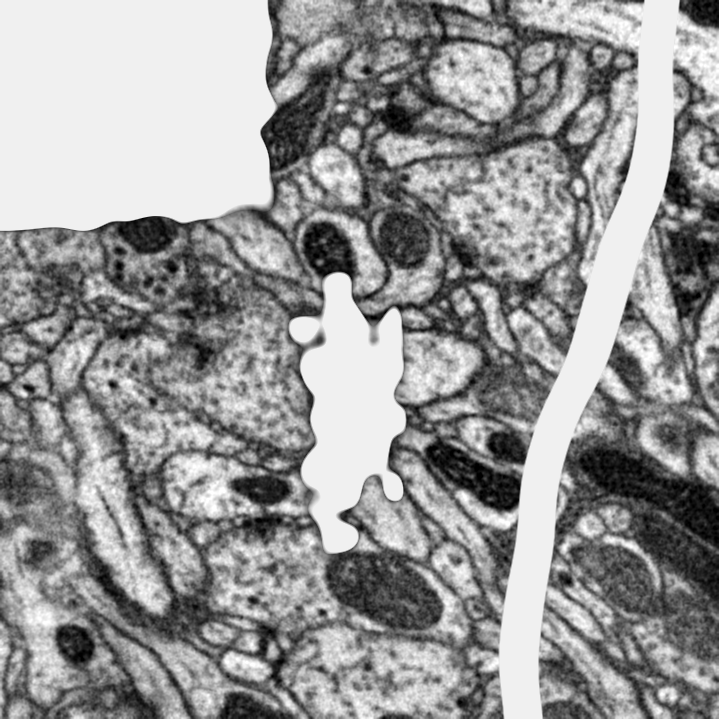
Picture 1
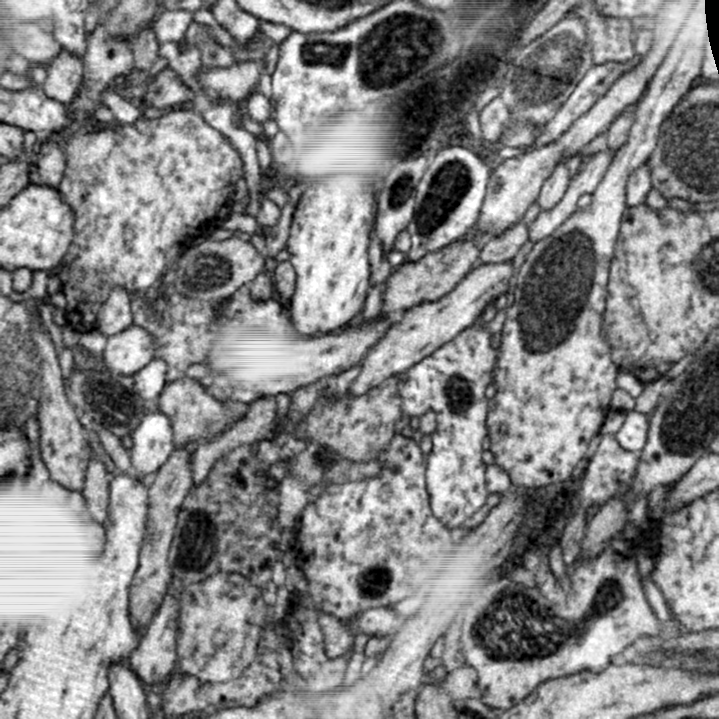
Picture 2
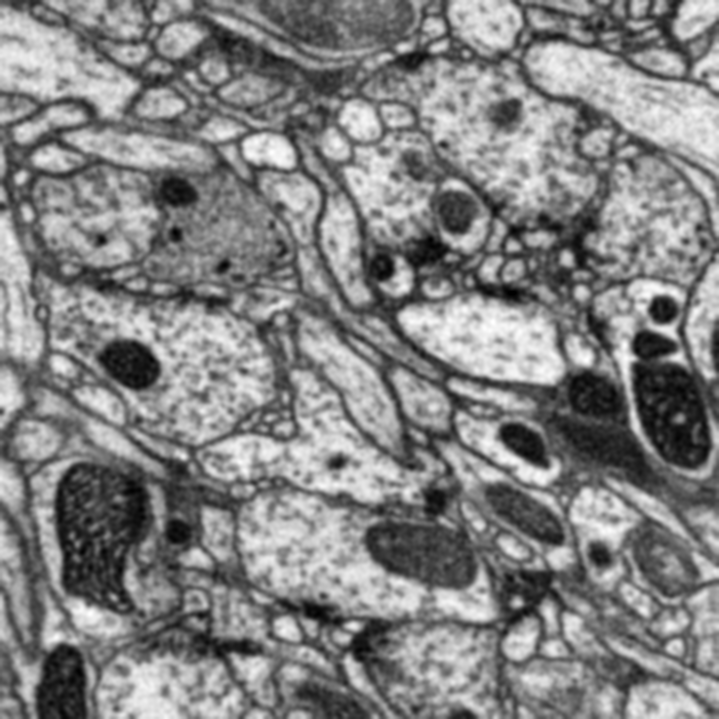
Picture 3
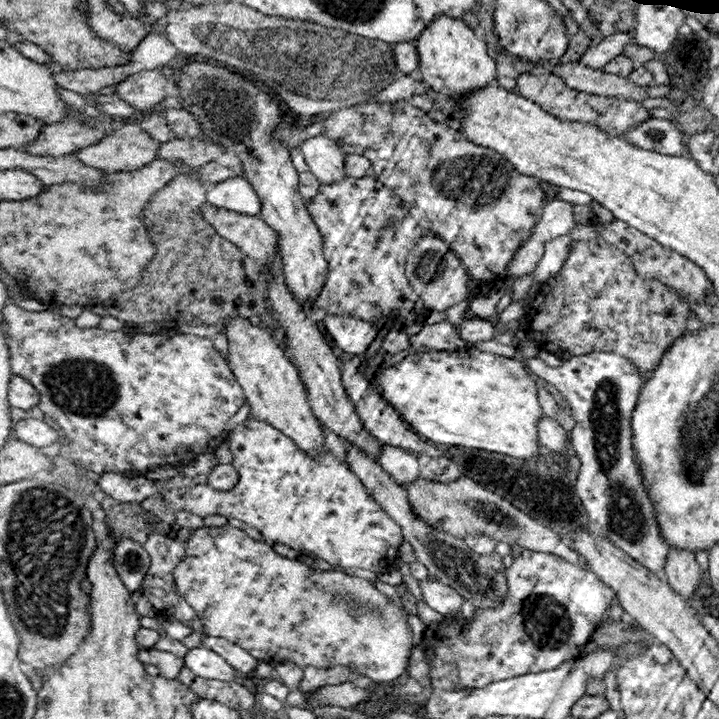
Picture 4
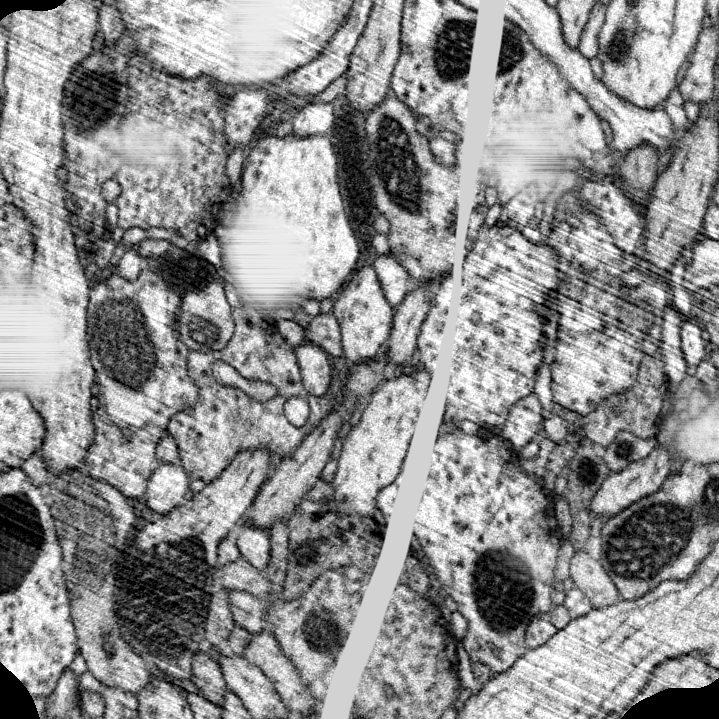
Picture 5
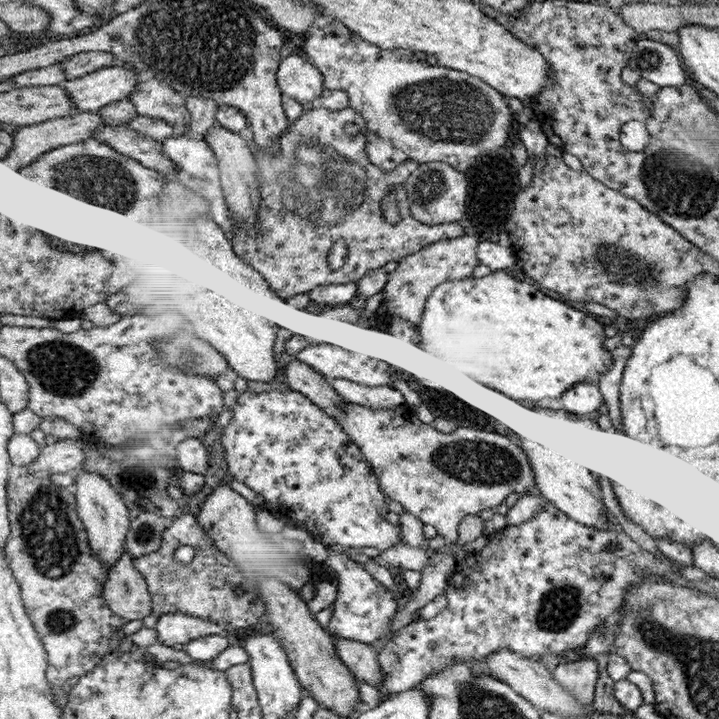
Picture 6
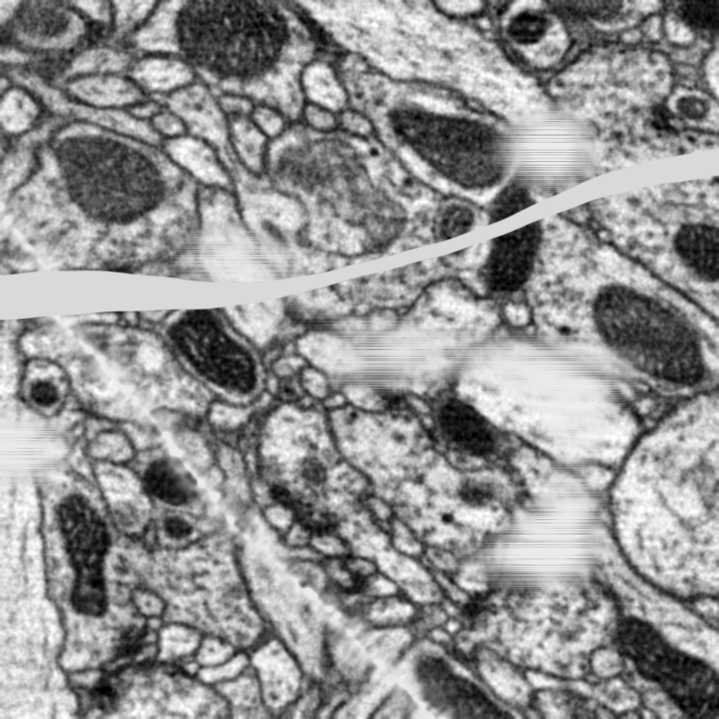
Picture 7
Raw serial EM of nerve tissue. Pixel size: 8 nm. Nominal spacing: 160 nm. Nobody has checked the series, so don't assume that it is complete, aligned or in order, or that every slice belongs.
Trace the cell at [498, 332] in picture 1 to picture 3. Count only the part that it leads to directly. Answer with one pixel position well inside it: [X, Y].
[579, 353]

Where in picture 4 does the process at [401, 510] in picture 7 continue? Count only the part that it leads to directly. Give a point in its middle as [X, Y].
[461, 507]

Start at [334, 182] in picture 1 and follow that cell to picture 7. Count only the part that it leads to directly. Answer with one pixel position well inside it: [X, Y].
[322, 87]

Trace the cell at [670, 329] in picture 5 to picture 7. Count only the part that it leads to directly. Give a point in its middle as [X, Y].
[175, 641]

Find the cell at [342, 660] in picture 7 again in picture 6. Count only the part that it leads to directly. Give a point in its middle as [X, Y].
[363, 659]

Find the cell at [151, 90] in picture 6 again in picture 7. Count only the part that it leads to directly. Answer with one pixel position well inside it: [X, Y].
[339, 218]

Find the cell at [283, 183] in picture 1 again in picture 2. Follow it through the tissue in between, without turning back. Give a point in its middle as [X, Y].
[195, 416]

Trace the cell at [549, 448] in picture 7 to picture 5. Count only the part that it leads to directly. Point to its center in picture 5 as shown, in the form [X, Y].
[288, 212]

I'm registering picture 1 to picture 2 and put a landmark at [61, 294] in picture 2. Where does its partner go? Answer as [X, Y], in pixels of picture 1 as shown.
[391, 94]

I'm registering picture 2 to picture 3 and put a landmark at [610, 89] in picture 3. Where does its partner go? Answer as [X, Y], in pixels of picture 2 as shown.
[88, 110]

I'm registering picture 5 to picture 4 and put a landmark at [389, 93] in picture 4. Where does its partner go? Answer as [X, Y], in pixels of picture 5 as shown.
[84, 455]

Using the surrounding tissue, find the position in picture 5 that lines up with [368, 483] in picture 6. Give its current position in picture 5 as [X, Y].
[477, 267]

